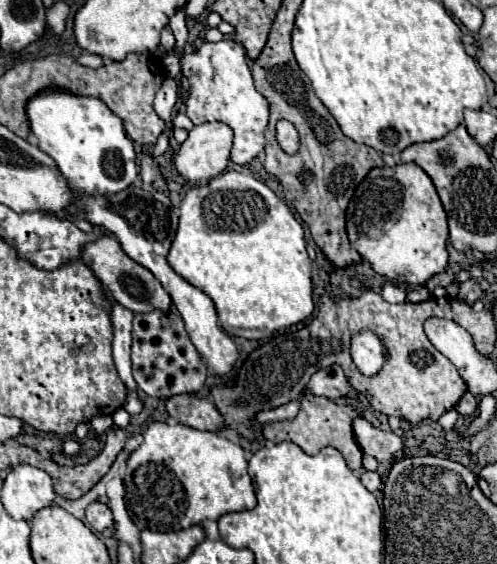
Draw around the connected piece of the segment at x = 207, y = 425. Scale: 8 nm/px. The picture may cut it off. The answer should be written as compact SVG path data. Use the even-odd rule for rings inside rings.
M179 394L167 400L167 412L181 424L187 424L197 430L219 432L225 428L225 420L217 414L217 406L207 398L199 398L193 394Z

